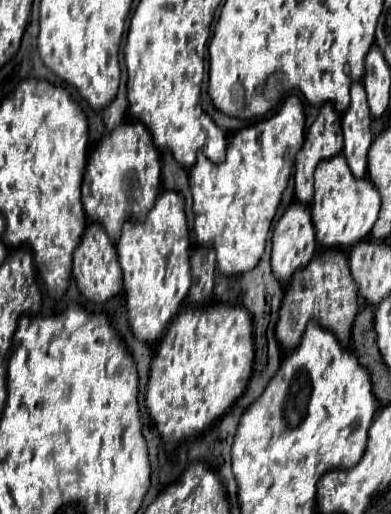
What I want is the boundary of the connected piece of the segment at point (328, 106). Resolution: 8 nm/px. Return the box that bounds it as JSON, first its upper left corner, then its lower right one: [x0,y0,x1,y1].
[296,103,342,205]

